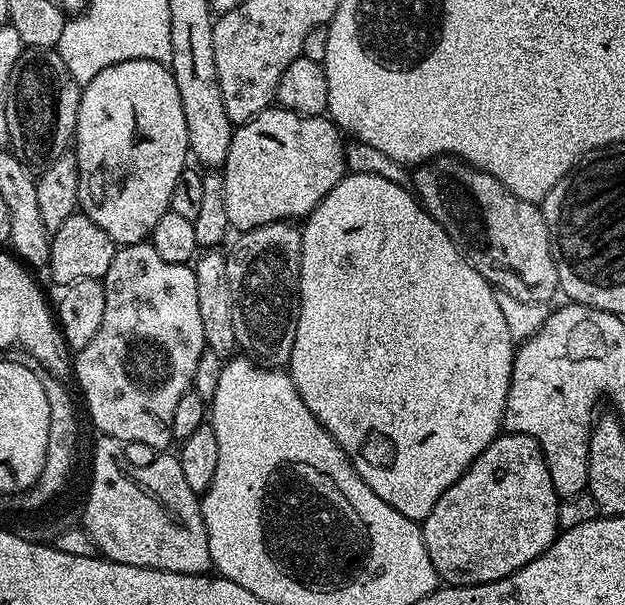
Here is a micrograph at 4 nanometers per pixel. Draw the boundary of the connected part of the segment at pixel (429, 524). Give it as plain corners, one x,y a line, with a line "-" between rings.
505,432
489,443
487,450
483,450
473,465
441,495
439,502
435,502
431,514
420,521
423,542
438,577
446,585
466,588
472,584
495,582
527,566
527,562
539,558
539,554
553,547
559,535
558,507
559,497
551,482
543,450
535,438
518,432

